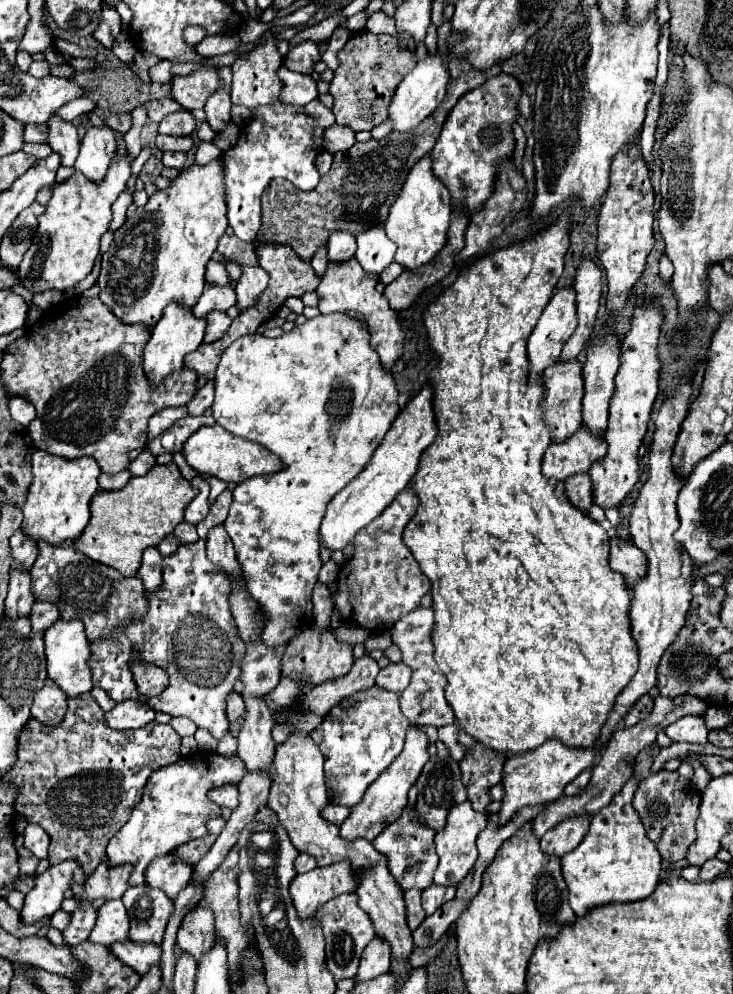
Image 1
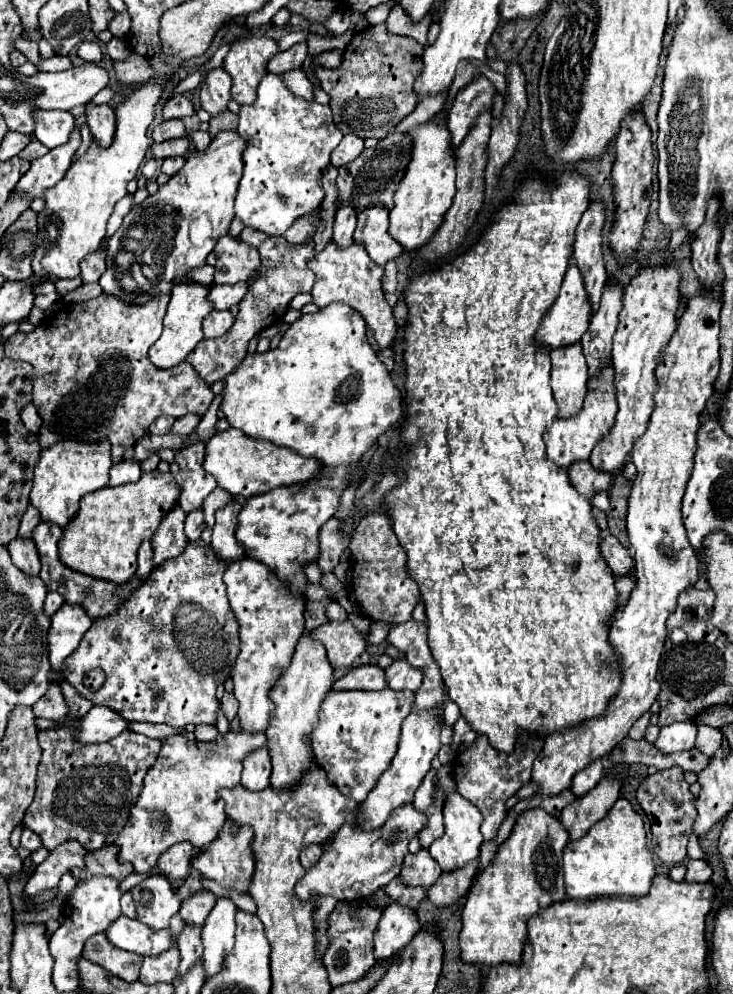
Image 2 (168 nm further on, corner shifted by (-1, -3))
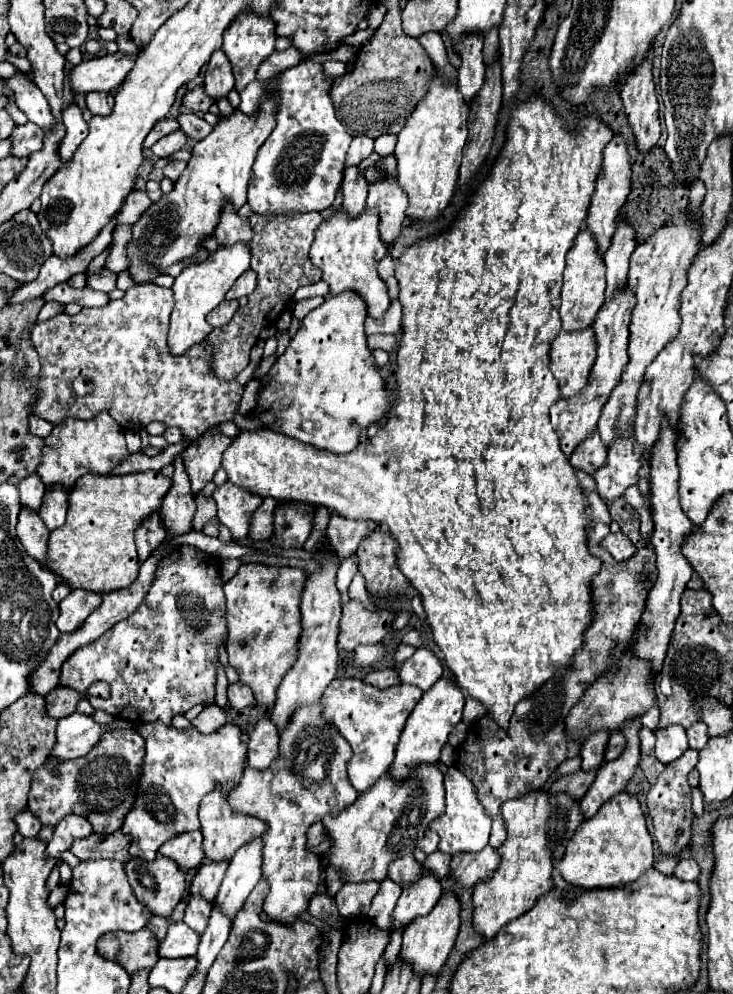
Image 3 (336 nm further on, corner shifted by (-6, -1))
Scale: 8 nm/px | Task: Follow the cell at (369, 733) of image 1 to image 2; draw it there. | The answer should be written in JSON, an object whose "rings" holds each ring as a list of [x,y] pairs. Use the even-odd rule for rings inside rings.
{"rings":[[[385,688],[379,692],[329,690],[325,694],[325,700],[321,702],[321,708],[317,714],[319,716],[317,726],[311,732],[311,744],[313,744],[313,752],[317,756],[317,762],[327,772],[329,782],[333,786],[337,786],[345,796],[351,796],[353,800],[357,800],[361,804],[367,798],[367,794],[371,792],[371,788],[375,786],[375,782],[379,780],[379,776],[389,768],[389,764],[397,752],[401,724],[403,724],[405,716],[409,716],[413,700],[415,700],[413,692],[391,690],[391,688]]]}

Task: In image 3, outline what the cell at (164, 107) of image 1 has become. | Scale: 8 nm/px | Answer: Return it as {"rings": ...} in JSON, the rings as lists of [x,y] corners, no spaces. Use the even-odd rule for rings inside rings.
{"rings":[[[194,88],[182,98],[182,106],[194,114],[206,114],[208,108],[214,104],[214,100],[204,92],[204,88]]]}

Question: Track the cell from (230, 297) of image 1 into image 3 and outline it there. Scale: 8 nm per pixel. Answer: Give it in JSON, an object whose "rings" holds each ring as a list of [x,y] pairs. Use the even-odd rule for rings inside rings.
{"rings":[[[246,270],[246,272],[234,282],[234,286],[228,290],[226,300],[238,300],[238,298],[242,298],[242,296],[248,296],[254,288],[256,288],[256,272],[254,272],[254,270]]]}

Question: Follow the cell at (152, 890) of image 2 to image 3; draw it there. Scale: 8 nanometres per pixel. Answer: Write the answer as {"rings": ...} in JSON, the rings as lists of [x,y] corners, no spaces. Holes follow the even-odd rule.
{"rings":[[[162,854],[152,862],[132,858],[126,862],[126,874],[138,902],[146,904],[154,916],[166,920],[186,892],[184,872]]]}

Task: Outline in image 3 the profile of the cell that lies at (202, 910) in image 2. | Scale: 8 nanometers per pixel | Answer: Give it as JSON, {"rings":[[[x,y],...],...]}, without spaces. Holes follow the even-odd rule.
{"rings":[[[206,862],[206,864],[202,864],[198,868],[198,874],[192,880],[190,894],[204,896],[204,900],[212,902],[216,898],[220,884],[222,884],[226,868],[228,868],[226,862]]]}

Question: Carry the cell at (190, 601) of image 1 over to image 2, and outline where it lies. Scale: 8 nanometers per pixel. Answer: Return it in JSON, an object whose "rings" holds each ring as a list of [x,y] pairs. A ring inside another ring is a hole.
{"rings":[[[195,540],[195,542],[187,542],[187,548],[177,556],[177,558],[171,558],[169,562],[163,562],[157,570],[153,570],[145,582],[145,586],[141,586],[141,590],[137,590],[137,594],[133,594],[133,598],[129,598],[129,602],[123,602],[111,616],[107,618],[99,618],[93,622],[93,626],[85,632],[85,638],[81,640],[81,646],[65,660],[65,666],[63,666],[63,678],[87,700],[91,700],[93,704],[97,706],[107,706],[111,710],[115,710],[121,718],[125,718],[127,722],[151,722],[151,724],[167,724],[167,726],[173,726],[173,728],[183,728],[187,724],[215,724],[217,720],[217,698],[215,698],[215,688],[221,680],[227,680],[229,674],[231,674],[231,668],[233,668],[233,662],[239,654],[239,624],[229,608],[229,602],[227,602],[227,594],[225,594],[225,584],[223,584],[223,572],[225,572],[227,564],[223,560],[219,560],[211,548],[211,544],[205,544],[203,540]],[[93,668],[103,668],[105,674],[107,674],[107,680],[103,684],[103,688],[99,692],[91,692],[83,686],[83,676],[85,672],[93,670]]]}

